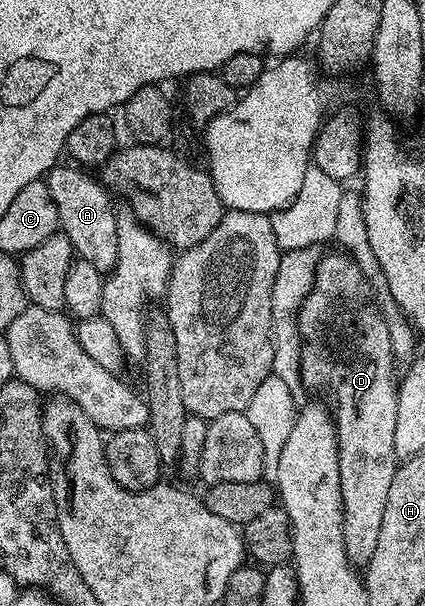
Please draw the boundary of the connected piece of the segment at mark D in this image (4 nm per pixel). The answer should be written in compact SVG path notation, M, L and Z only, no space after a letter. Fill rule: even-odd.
M326 252L321 255L315 268L311 291L298 310L299 336L302 341L300 376L307 391L323 390L326 393L325 401L332 411L334 434L338 438L344 552L355 568L364 568L370 562L372 552L376 552L376 544L380 544L384 504L388 504L392 476L396 476L400 465L394 445L398 394L396 374L394 376L396 355L388 336L388 324L382 311L372 301L365 276L350 255L337 253Z

